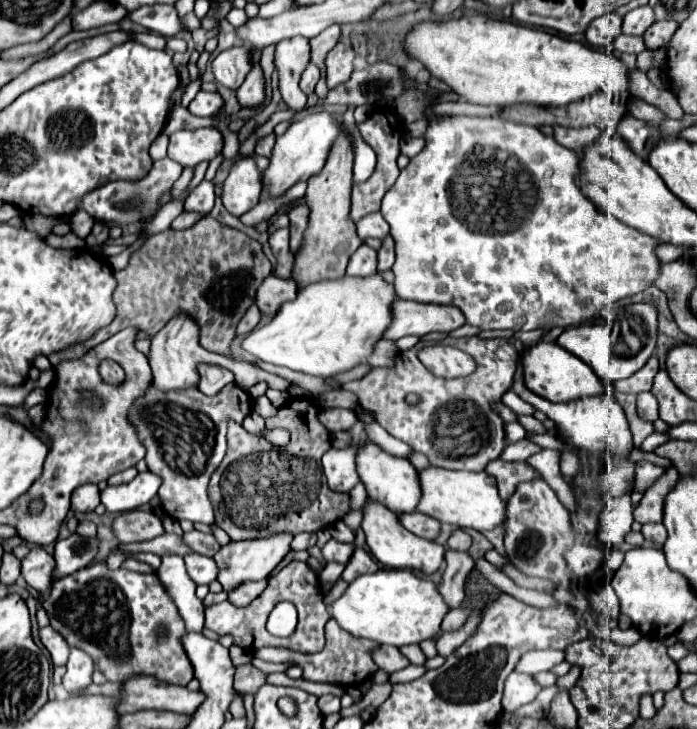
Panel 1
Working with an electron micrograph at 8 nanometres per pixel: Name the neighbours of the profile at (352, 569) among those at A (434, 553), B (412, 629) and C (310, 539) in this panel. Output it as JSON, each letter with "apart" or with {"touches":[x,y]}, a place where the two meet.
{"A":{"touches":[373,557]},"B":{"touches":[365,573]},"C":"apart"}

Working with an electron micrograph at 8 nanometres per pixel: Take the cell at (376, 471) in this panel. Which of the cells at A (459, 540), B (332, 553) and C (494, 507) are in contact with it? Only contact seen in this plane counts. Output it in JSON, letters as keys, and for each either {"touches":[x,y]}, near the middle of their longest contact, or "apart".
{"A":"apart","B":"apart","C":{"touches":[421,490]}}

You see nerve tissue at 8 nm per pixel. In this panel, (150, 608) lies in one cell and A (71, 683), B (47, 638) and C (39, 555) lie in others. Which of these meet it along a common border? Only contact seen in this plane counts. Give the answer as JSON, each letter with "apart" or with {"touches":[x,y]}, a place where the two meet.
{"A":{"touches":[85,653]},"B":{"touches":[60,633]},"C":{"touches":[50,587]}}

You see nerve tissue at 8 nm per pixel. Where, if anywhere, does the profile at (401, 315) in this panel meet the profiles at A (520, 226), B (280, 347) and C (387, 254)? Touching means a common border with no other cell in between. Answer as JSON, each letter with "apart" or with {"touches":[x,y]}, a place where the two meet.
{"A":{"touches":[436,303]},"B":{"touches":[390,317]},"C":"apart"}

